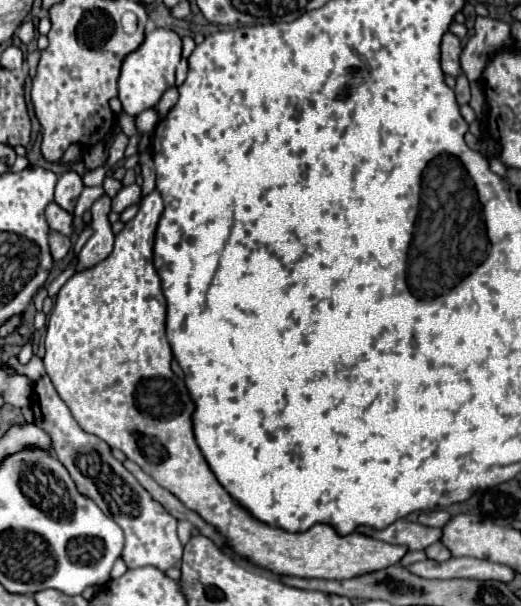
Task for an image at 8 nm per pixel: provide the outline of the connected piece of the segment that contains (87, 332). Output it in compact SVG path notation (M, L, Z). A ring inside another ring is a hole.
M157 190L141 198L141 208L137 216L131 222L127 222L125 228L115 236L113 252L95 268L73 274L57 294L55 308L47 322L47 354L43 362L51 382L55 384L55 390L69 406L73 418L85 432L95 434L101 440L105 440L111 448L121 450L129 460L137 462L163 488L173 492L187 508L199 512L203 520L213 524L227 538L227 542L237 554L249 558L253 564L267 568L273 574L343 580L397 564L407 552L407 548L393 546L357 532L341 536L331 524L313 524L307 532L297 534L273 528L253 518L247 512L247 508L243 508L235 498L231 498L231 494L217 482L215 474L211 472L207 460L203 458L195 442L191 420L195 404L187 392L187 386L171 370L173 354L165 336L167 302L161 292L159 274L153 266L153 242L161 214L163 200Z

